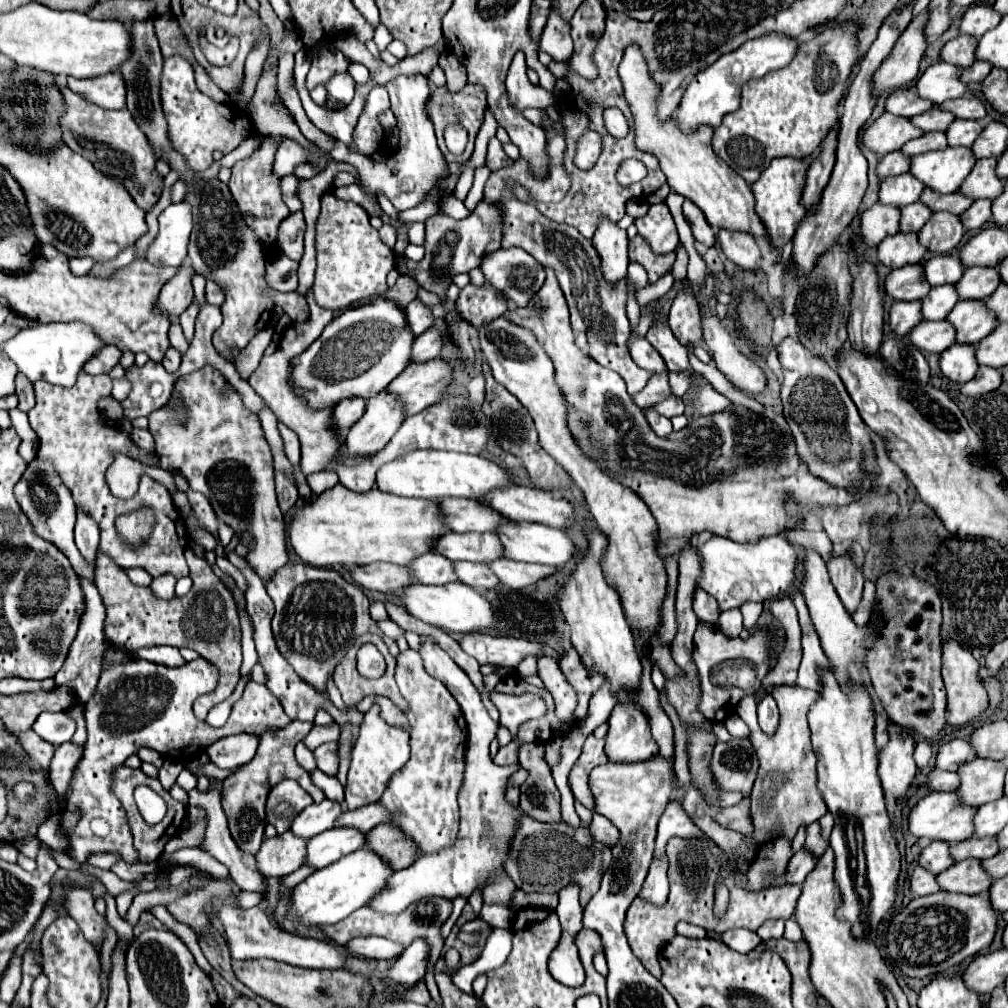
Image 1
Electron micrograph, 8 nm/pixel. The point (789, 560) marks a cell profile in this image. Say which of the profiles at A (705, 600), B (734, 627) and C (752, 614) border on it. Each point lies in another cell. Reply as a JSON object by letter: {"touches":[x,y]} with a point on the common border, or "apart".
{"A":{"touches":[711,595]},"B":{"touches":[730,609]},"C":{"touches":[751,601]}}

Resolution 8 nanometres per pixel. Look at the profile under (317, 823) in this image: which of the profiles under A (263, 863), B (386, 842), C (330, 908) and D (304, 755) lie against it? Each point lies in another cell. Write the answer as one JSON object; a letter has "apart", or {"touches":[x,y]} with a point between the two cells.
{"A":{"touches":[297,835]},"B":"apart","C":"apart","D":"apart"}

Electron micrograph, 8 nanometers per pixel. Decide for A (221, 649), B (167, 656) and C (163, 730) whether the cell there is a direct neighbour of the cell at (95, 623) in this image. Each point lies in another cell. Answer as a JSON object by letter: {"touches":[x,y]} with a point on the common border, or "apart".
{"A":{"touches":[105,612]},"B":"apart","C":{"touches":[96,685]}}

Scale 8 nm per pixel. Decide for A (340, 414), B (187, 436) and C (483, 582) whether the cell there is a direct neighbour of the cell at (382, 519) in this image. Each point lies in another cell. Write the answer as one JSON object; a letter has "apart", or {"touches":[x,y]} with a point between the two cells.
{"A":"apart","B":{"touches":[286,536]},"C":"apart"}

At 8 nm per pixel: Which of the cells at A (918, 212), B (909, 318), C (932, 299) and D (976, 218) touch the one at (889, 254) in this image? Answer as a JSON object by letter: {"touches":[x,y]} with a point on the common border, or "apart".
{"A":{"touches":[908,232]},"B":"apart","C":"apart","D":"apart"}

